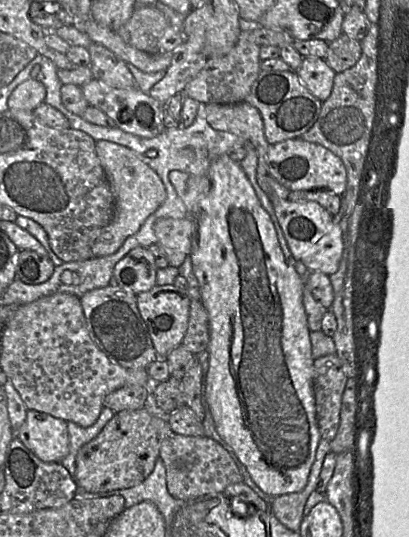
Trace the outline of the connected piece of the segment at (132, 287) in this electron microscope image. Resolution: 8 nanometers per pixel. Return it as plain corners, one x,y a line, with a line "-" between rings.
136,247
116,263
112,283
139,294
157,285
157,269
152,253
147,248

